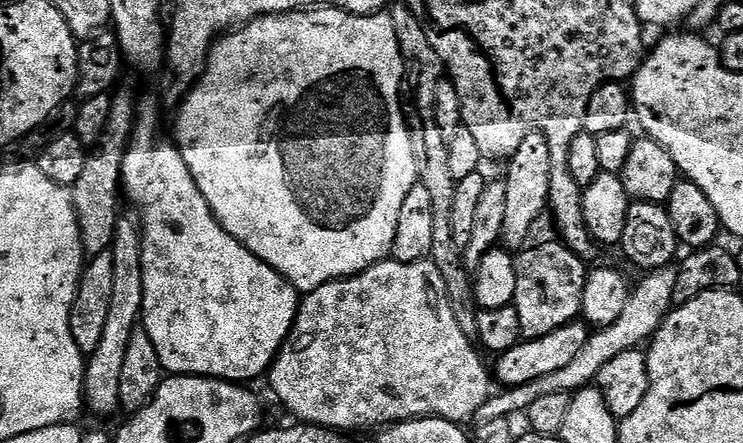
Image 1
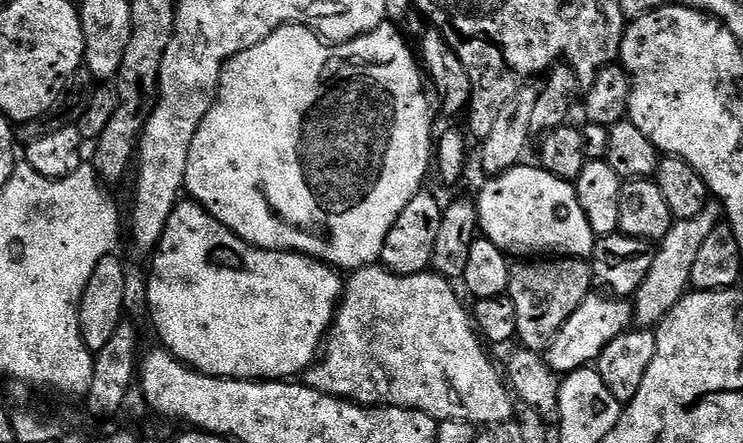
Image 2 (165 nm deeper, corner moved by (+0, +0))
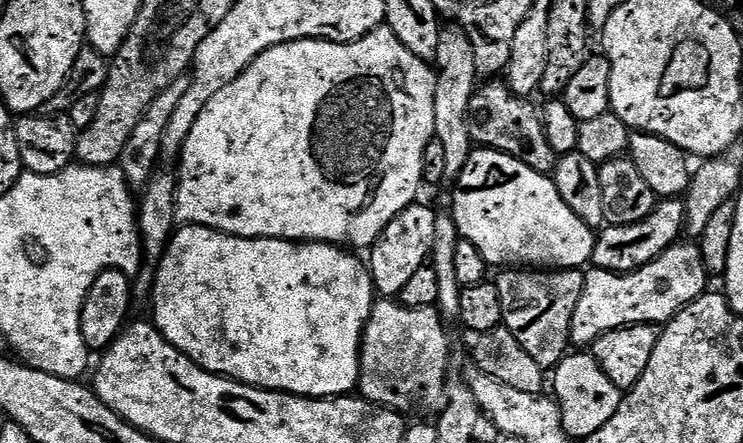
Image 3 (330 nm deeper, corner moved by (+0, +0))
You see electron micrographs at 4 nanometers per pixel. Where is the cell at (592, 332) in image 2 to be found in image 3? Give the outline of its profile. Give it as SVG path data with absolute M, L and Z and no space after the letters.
M684 243L673 244L656 260L633 272L607 272L589 267L584 272L584 293L578 298L578 306L574 306L574 318L570 322L571 343L591 346L602 334L631 324L663 326L690 302L703 296L710 277L702 262L699 243Z

